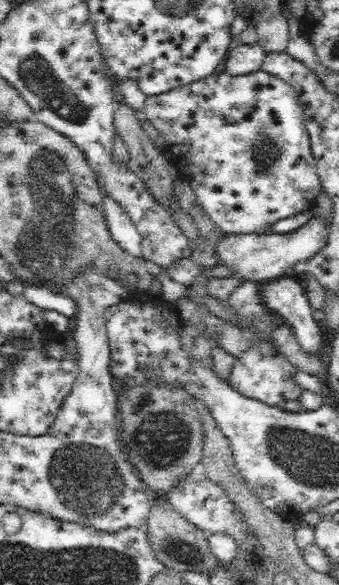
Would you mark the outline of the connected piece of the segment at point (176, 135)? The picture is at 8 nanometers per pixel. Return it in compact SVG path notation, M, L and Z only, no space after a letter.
M220 70L217 73L208 75L205 79L176 88L168 93L149 96L147 102L145 102L143 118L149 120L158 133L163 135L166 142L166 156L169 162L178 167L179 179L189 182L196 195L196 203L203 207L205 215L209 215L224 234L268 234L268 230L276 222L295 217L299 215L298 213L310 210L322 190L316 162L312 155L303 109L299 104L299 97L289 83L276 75L259 70L254 71L252 74L231 76L224 70Z

